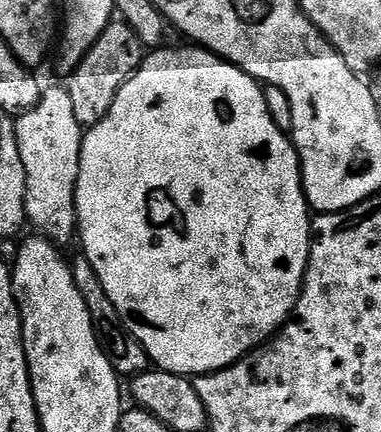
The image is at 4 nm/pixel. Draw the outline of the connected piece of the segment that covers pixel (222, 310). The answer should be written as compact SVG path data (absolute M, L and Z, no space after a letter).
M157 48L142 61L141 67L119 88L119 96L115 96L115 104L99 120L99 124L88 127L81 140L81 163L79 164L79 180L77 181L77 233L79 243L83 249L83 256L95 268L95 276L99 276L99 284L103 284L103 292L111 296L111 304L119 312L123 324L143 344L150 363L156 369L166 370L168 374L182 376L200 376L213 374L216 370L227 368L239 361L244 354L250 354L257 347L269 341L286 322L289 321L297 301L301 295L301 287L305 285L305 270L309 267L309 243L311 241L311 207L305 200L305 188L301 184L301 157L297 155L297 148L293 145L290 135L279 129L275 120L271 120L271 112L267 112L267 100L262 83L243 72L235 64L225 61L217 54L204 48L189 48L193 50L169 50L170 48Z

